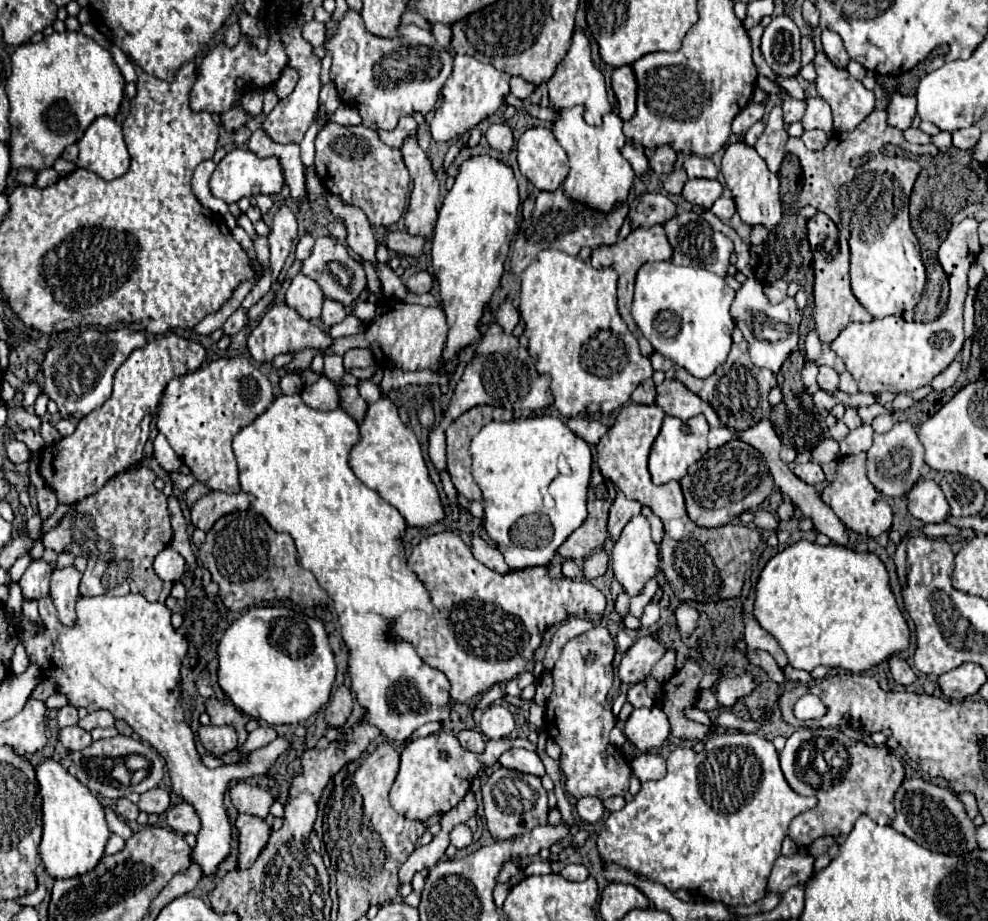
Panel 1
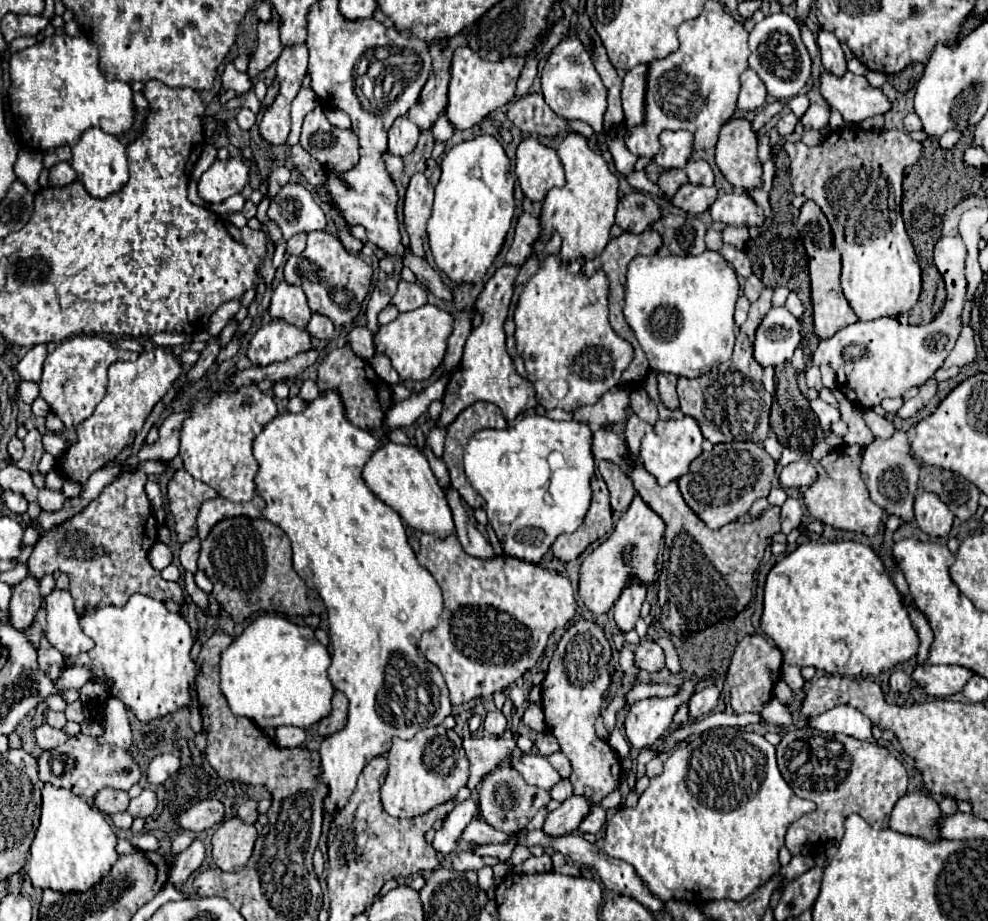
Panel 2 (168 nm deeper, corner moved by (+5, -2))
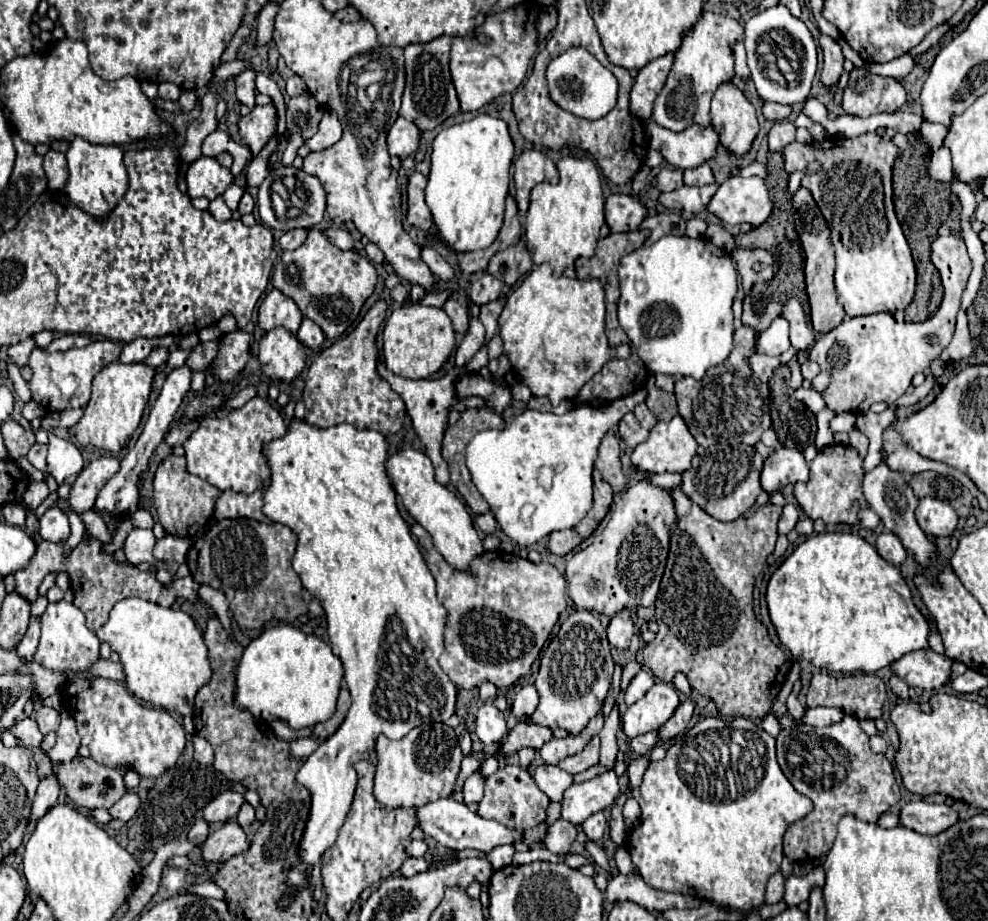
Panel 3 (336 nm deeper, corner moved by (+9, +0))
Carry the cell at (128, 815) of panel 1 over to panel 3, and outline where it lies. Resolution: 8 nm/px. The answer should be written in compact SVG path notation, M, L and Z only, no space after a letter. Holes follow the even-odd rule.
M79 755L79 757L75 757L75 761L69 761L63 765L53 763L53 773L55 773L57 781L61 783L61 789L65 791L67 799L73 801L73 805L77 805L77 807L109 809L113 803L117 803L127 793L125 785L123 785L123 773L119 773L117 769L111 769L111 767L99 765L91 757Z

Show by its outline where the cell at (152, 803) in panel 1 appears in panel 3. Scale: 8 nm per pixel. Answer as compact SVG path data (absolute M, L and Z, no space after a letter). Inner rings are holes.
M127 791L111 809L109 809L109 813L111 813L111 817L113 819L121 819L121 821L129 821L133 815L135 815L135 811L139 809L139 797L137 797L137 793L135 791Z

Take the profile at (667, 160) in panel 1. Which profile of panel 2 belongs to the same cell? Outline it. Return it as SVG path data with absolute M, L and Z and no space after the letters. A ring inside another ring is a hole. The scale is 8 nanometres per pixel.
M663 131L659 141L661 149L655 155L655 163L661 169L683 169L693 155L693 135L689 131Z

